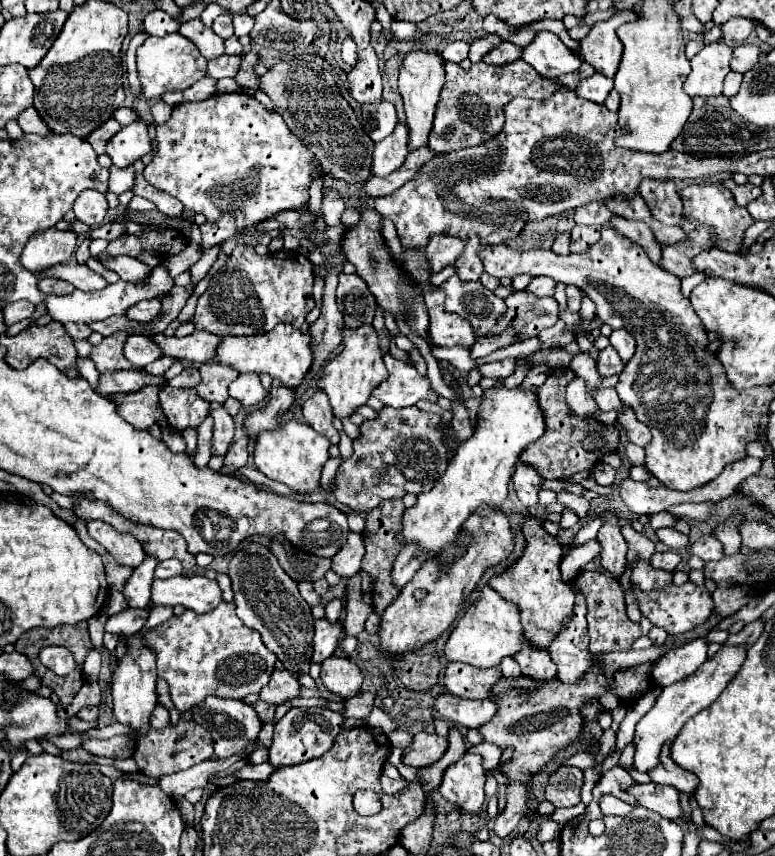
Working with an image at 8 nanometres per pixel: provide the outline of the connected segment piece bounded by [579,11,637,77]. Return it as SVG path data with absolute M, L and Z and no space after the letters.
M619 11L607 21L599 21L593 25L593 29L583 37L581 43L581 57L591 63L599 73L607 77L615 77L617 67L621 63L623 45L615 35L615 29L623 23L633 21L637 15L635 11Z

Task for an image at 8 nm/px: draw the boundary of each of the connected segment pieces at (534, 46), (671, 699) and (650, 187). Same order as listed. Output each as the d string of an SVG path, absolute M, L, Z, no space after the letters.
M541 31L529 47L523 49L523 57L539 75L543 77L561 77L565 73L577 71L581 59L567 49L555 33Z
M723 645L713 657L709 657L701 667L697 667L695 673L663 689L655 707L637 723L637 729L635 729L635 739L633 739L635 767L639 771L649 771L659 763L659 753L661 753L663 743L673 741L679 735L687 719L697 715L701 709L709 707L721 695L721 691L729 685L733 675L741 669L745 655L747 655L747 645L737 645L737 647Z
M647 179L641 181L639 193L645 203L651 207L653 217L665 225L681 225L683 219L683 203L675 189L673 181L659 181Z

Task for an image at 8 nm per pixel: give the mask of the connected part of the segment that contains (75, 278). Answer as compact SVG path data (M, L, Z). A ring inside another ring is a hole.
M67 263L67 265L57 265L57 267L49 267L49 271L41 271L37 273L39 279L43 277L53 277L53 279L63 279L63 281L69 281L71 285L75 285L75 289L81 289L81 291L99 291L99 289L105 289L107 287L107 281L101 279L101 275L93 273L87 265L73 265L73 263Z

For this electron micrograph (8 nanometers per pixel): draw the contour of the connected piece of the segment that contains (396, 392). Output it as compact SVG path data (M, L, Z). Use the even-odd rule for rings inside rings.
M389 353L385 355L385 359L389 359L389 379L373 391L373 397L397 409L415 405L417 401L437 403L439 395L431 389L427 377L421 377L415 367L393 359Z

